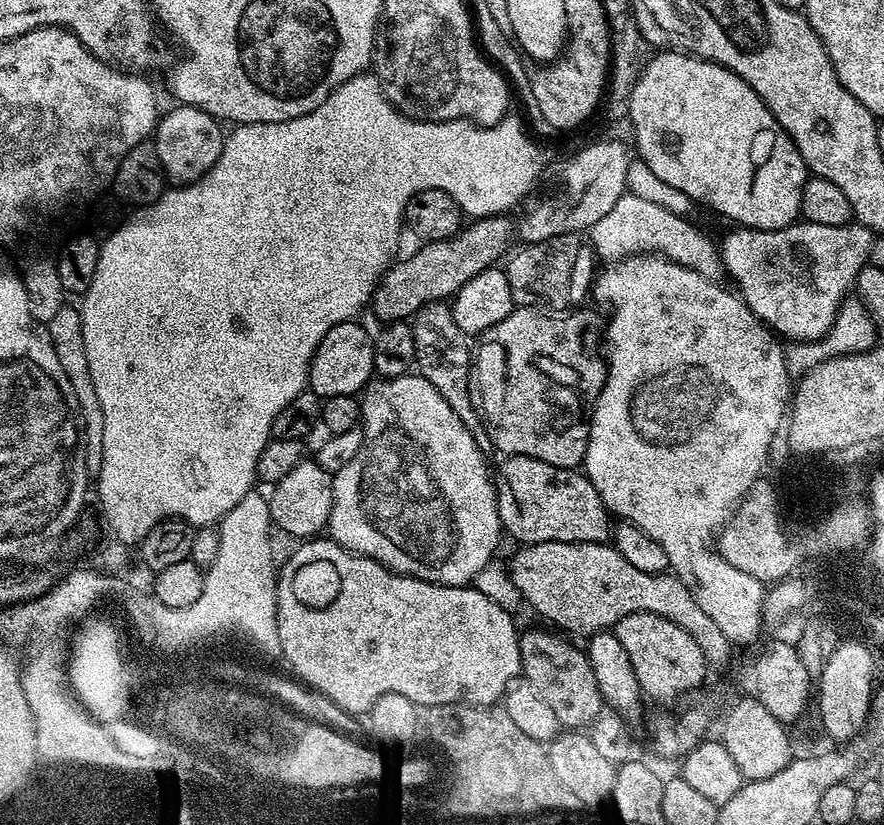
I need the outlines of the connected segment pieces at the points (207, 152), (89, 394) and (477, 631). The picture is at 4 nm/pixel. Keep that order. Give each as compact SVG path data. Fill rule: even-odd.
M189 104L172 106L168 113L161 115L156 122L154 143L158 150L158 162L162 162L167 183L172 186L192 184L195 180L201 180L218 162L218 154L222 154L222 146L226 139L221 121L214 119L210 114L203 112L201 108L195 108Z
M65 306L46 322L50 342L54 342L54 350L58 354L58 363L62 370L66 370L66 378L70 378L70 390L74 390L74 398L80 407L80 423L82 425L82 439L86 446L86 470L89 477L96 478L102 470L102 406L98 406L98 394L94 394L94 381L90 378L90 362L86 362L86 342L82 342L82 318L79 307Z
M308 538L303 541L304 544L301 548L296 548L292 552L292 557L289 558L288 561L285 562L284 565L282 563L278 568L278 575L276 578L277 582L277 622L278 622L278 638L280 639L280 650L283 656L283 659L288 659L288 664L293 668L295 679L297 681L303 682L307 685L308 688L321 692L326 698L333 700L342 710L352 713L357 718L363 717L365 714L368 714L372 706L378 702L378 698L381 698L384 694L390 694L393 692L394 694L402 694L405 695L406 698L410 699L416 705L438 705L438 704L446 704L446 703L456 703L456 704L467 704L467 705L475 705L475 706L487 706L487 705L495 705L497 701L503 697L504 693L508 691L509 688L512 687L514 681L521 675L520 671L520 638L521 633L519 631L516 632L516 624L512 621L514 618L513 613L506 609L503 609L502 606L498 606L498 603L492 602L490 598L486 597L486 595L480 593L476 587L474 586L465 586L463 588L455 588L454 586L442 586L441 584L435 584L434 582L426 582L425 580L419 580L418 578L414 578L413 576L403 576L402 574L398 574L397 572L392 572L386 566L382 566L376 560L371 560L370 558L366 558L365 556L358 556L351 552L347 552L341 544L336 543L335 540L331 538Z

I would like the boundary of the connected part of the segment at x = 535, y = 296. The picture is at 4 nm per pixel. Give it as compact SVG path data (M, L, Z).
M571 232L518 248L507 257L506 263L510 292L517 305L560 314L583 305L580 303L590 296L598 275L598 257L583 235Z

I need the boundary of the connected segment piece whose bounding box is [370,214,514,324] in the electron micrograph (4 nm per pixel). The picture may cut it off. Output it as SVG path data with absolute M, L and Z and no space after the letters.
M501 214L473 219L467 226L461 227L451 240L421 243L420 249L413 256L405 260L397 259L381 276L380 283L372 293L370 312L384 324L395 324L415 316L418 310L422 310L422 306L455 297L456 291L466 286L474 274L482 274L482 270L493 267L499 261L496 259L500 255L503 257L513 247L514 224L508 218Z

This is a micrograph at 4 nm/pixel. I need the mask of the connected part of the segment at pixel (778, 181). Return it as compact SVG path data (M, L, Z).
M671 50L672 52L660 52L651 57L648 63L640 69L640 76L636 79L636 85L632 87L630 94L630 110L628 120L632 124L632 132L636 135L636 148L639 159L644 161L646 166L654 174L654 178L662 178L662 182L674 186L674 190L682 190L697 205L705 204L708 208L713 208L720 216L725 216L728 220L737 220L737 225L746 228L757 228L759 232L773 232L779 228L785 228L797 223L802 206L802 194L804 193L804 183L810 178L808 165L802 158L799 147L794 143L792 137L786 134L782 126L774 118L773 112L768 109L768 105L762 102L762 98L752 89L751 84L747 84L738 74L734 74L729 68L723 68L721 64L715 64L709 60L701 60L699 56L689 54L684 50Z

